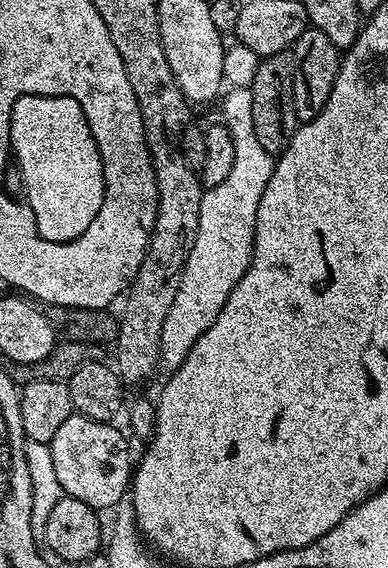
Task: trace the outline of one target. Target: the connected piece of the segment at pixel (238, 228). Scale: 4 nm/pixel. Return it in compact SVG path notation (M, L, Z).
M230 88L222 99L220 120L233 137L235 163L219 187L206 189L201 195L199 235L195 235L195 247L191 247L187 255L183 275L179 279L179 291L175 291L175 303L171 303L171 311L167 311L167 319L163 323L161 365L169 371L178 369L183 359L187 359L199 335L203 335L203 331L219 319L219 311L223 311L223 303L227 303L231 291L235 291L235 283L243 279L253 258L259 199L263 199L263 191L267 191L267 179L271 179L275 164L274 154L263 151L255 136L249 89Z

